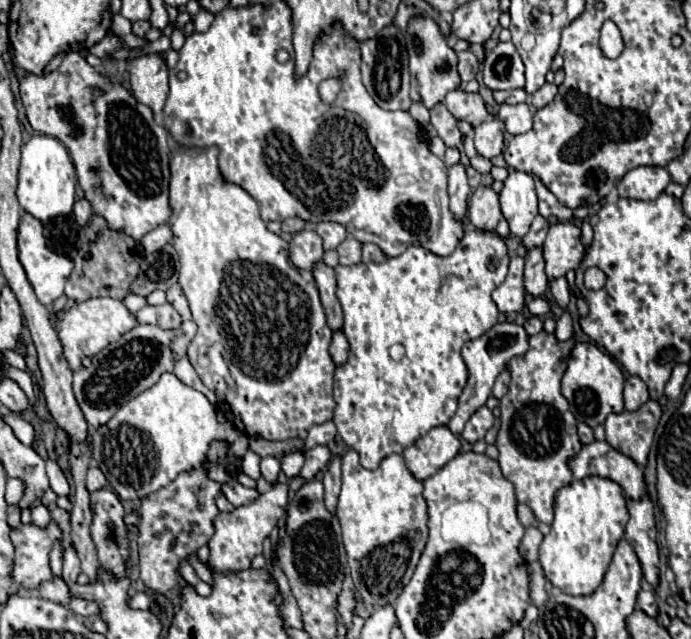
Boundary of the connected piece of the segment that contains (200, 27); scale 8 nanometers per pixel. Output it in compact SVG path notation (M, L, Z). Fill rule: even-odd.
M199 10L199 14L195 16L195 30L197 32L207 32L211 22L213 22L213 14L209 14L207 10Z

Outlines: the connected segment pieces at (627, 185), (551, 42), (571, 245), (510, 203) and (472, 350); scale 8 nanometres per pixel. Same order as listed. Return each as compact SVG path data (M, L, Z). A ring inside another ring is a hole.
M641 166L625 174L625 178L617 184L621 198L635 200L655 200L671 182L671 176L661 166Z
M531 4L527 6L511 6L509 8L511 12L511 34L513 34L513 44L525 64L525 76L527 76L527 82L525 82L525 92L531 96L533 92L537 92L543 84L545 84L545 74L549 72L551 68L551 62L553 62L553 56L557 54L557 48L559 48L559 38L561 38L561 28L563 26L545 26L541 24L535 14L531 12Z
M573 222L551 224L549 234L543 242L545 270L549 278L561 278L569 270L577 270L587 254L581 240L581 228Z
M509 170L507 180L503 182L503 190L499 194L501 212L509 222L513 236L525 236L533 218L537 216L537 194L533 178L519 170Z
M497 322L489 332L485 332L477 340L469 340L469 344L465 344L461 354L463 354L465 364L469 366L469 380L467 380L467 386L463 388L463 394L459 396L459 408L453 416L453 422L449 422L449 430L453 434L461 434L465 422L473 416L473 412L477 408L485 406L487 398L491 396L491 388L493 388L497 376L509 366L509 360L513 360L513 356L523 356L527 352L527 348L529 348L527 340L529 340L529 336L523 326L509 324L509 322L503 322L503 324Z

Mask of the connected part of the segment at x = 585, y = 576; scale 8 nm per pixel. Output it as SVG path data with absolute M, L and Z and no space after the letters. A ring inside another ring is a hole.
M589 476L563 486L555 494L555 520L551 532L539 546L539 562L545 578L571 596L587 596L589 592L595 592L605 578L613 548L617 548L617 542L625 534L627 520L627 500L617 482Z

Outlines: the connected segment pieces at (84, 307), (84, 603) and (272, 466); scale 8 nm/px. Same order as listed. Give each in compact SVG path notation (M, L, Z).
M89 298L87 302L77 302L73 308L57 310L51 314L55 332L63 344L63 356L69 362L71 370L77 370L81 366L83 356L95 356L97 352L107 348L109 342L119 340L127 330L131 330L137 324L133 314L125 308L125 304L113 298Z
M71 596L71 602L67 604L67 608L75 616L91 616L91 614L99 612L99 608L97 608L95 602L89 602L89 600L83 600L83 598L77 598L77 596Z
M267 456L267 458L261 460L261 474L263 474L263 478L265 478L267 482L275 484L275 482L277 482L277 474L279 474L279 470L281 470L281 464L279 464L277 458Z

